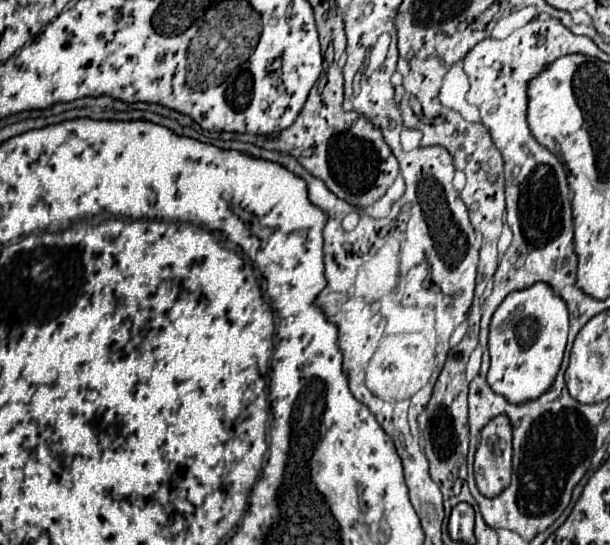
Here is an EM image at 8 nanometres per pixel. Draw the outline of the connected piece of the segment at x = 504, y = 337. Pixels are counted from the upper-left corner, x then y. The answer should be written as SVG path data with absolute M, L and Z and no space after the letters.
M536 282L528 288L510 292L496 308L490 322L490 370L488 384L508 402L524 402L540 396L552 386L552 380L562 364L568 338L568 308L556 296L550 284Z

